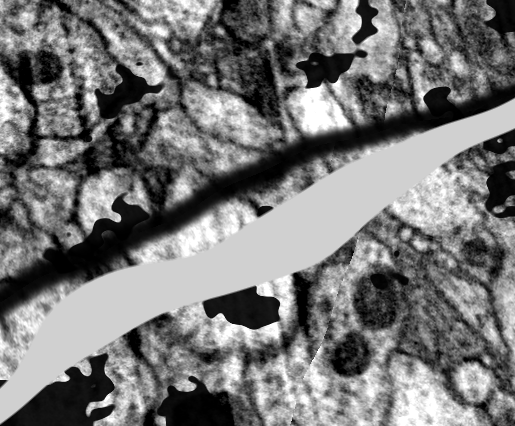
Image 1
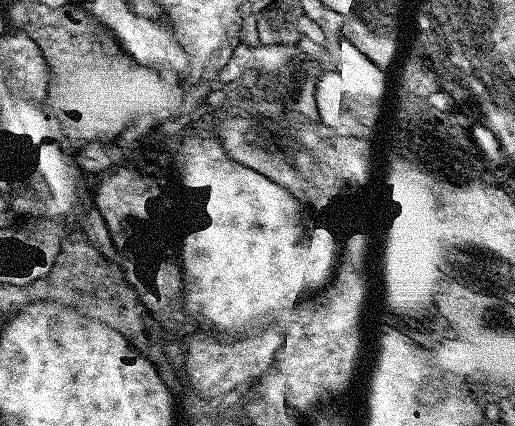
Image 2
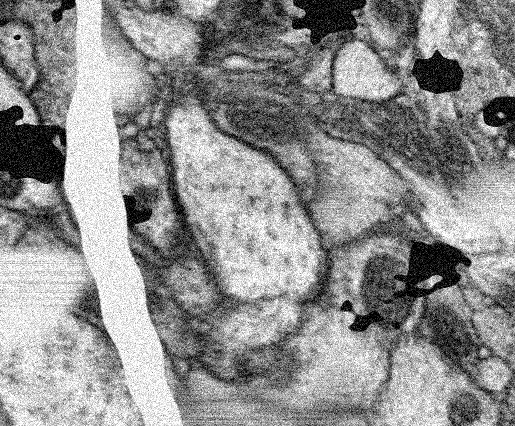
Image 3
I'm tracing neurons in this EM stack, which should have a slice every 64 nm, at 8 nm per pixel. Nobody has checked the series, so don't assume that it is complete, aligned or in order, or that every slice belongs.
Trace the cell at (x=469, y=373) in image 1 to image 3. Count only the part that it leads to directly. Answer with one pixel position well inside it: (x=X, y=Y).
(x=496, y=374)

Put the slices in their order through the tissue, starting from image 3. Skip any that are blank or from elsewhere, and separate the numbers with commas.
3, 2, 1

